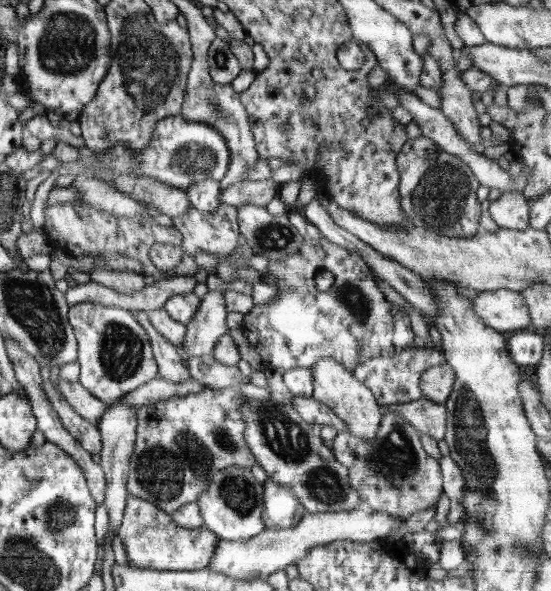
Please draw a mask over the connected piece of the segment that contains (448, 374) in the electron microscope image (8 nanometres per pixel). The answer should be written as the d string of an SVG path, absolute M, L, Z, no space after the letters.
M447 363L428 368L420 378L423 399L445 404L452 393L454 382L454 370Z

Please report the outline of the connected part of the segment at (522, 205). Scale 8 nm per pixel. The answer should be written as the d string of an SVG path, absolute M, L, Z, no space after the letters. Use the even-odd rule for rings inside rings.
M506 191L492 201L489 211L500 229L524 230L529 227L527 196L522 191Z

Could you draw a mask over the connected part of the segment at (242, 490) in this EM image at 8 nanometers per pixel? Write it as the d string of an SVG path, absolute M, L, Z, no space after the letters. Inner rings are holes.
M227 466L214 473L208 489L202 491L196 504L204 526L222 540L245 541L266 528L262 520L263 484L256 481L249 467Z

